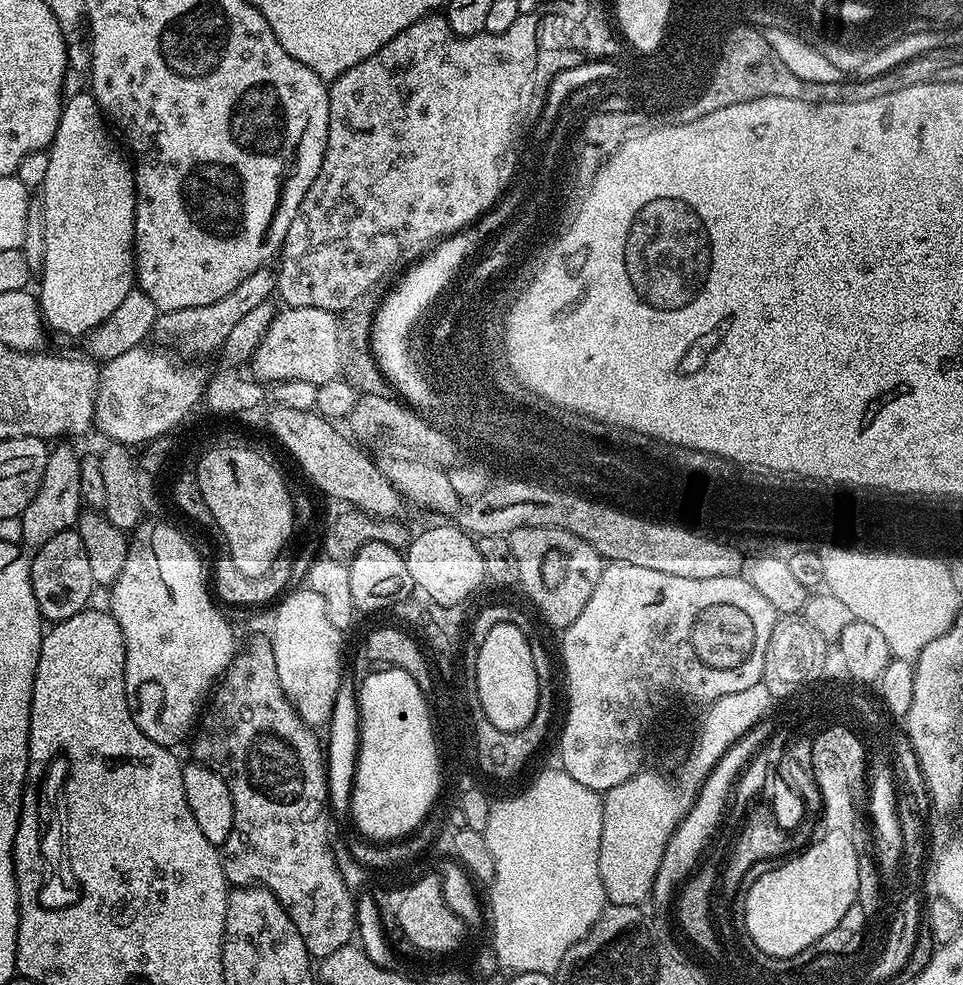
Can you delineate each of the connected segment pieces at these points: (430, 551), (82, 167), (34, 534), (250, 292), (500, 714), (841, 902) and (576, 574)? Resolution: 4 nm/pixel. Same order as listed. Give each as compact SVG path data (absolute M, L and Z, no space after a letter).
M440 524L413 535L406 545L406 559L413 585L419 591L421 588L433 604L454 606L455 600L460 600L469 589L483 585L486 580L476 541L459 526L451 528L448 524Z
M91 91L76 92L72 97L69 95L65 99L64 107L60 109L60 121L56 127L56 133L46 152L48 165L44 168L44 192L42 192L45 206L45 260L38 273L38 284L40 280L38 303L40 315L43 316L49 333L57 332L60 336L87 337L95 332L102 321L110 318L110 314L114 314L114 310L118 310L118 306L122 306L122 298L126 298L126 294L134 291L136 284L136 177L129 157L122 151L119 143L116 145L112 141L111 135L113 136L113 133L106 123L106 117L100 111L100 103L96 101L96 97L92 95Z
M60 442L57 448L53 447L48 453L46 470L42 474L42 482L26 510L18 518L20 521L20 540L29 549L35 550L50 542L54 534L69 531L77 523L82 513L80 491L80 461L81 457L71 448L71 443Z
M275 267L259 268L254 270L254 274L250 274L250 278L238 282L238 286L234 286L234 290L226 294L226 298L218 298L218 302L210 302L210 306L190 306L182 310L160 312L156 325L152 327L151 339L157 340L157 345L173 353L181 352L184 356L208 356L211 352L213 355L224 345L226 334L230 334L231 328L250 310L254 310L254 306L262 306L262 302L272 300L275 290Z
M500 624L479 642L477 650L477 692L486 718L506 732L522 730L538 710L542 680L534 664L532 640L516 625Z
M832 832L820 848L809 843L781 868L764 872L748 884L745 896L745 924L758 950L768 955L789 957L806 950L822 934L830 934L842 914L858 900L862 892L862 873L858 844L848 844L848 836Z
M519 528L508 533L507 538L514 558L518 558L519 587L524 587L525 594L550 627L568 628L582 614L582 606L586 606L590 594L594 594L606 563L604 557L582 538L557 528Z

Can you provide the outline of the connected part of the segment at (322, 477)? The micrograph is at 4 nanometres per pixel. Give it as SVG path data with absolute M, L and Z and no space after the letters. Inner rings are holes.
M289 406L285 411L275 412L272 428L275 429L275 433L279 433L279 438L285 442L283 451L287 455L292 455L300 463L301 470L308 475L309 482L318 491L325 492L326 495L333 496L336 500L345 500L345 505L351 506L353 509L360 509L360 511L366 512L373 517L396 518L400 516L400 504L402 504L400 492L388 481L387 475L381 469L380 472L376 469L375 462L366 453L359 452L355 448L357 445L347 435L344 437L336 429L339 427L333 421L327 420L326 417L321 416L315 410L307 412L304 408Z

